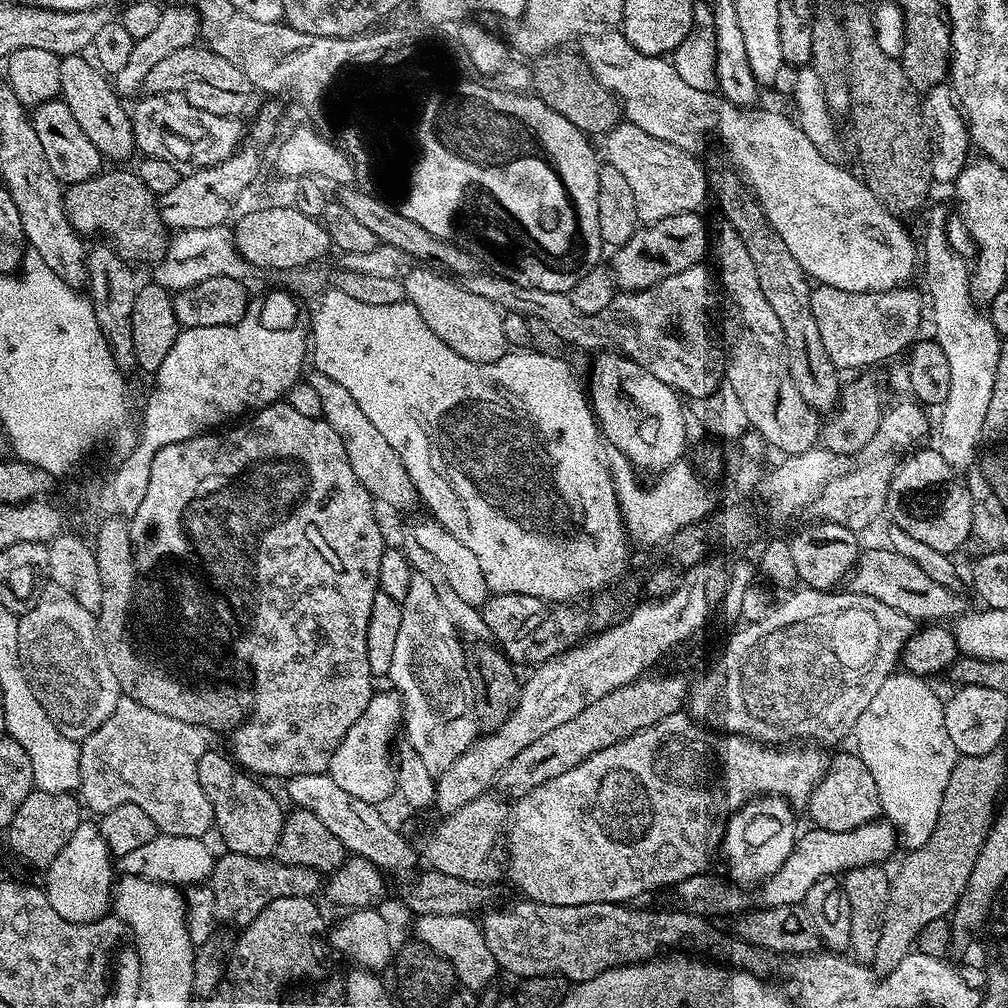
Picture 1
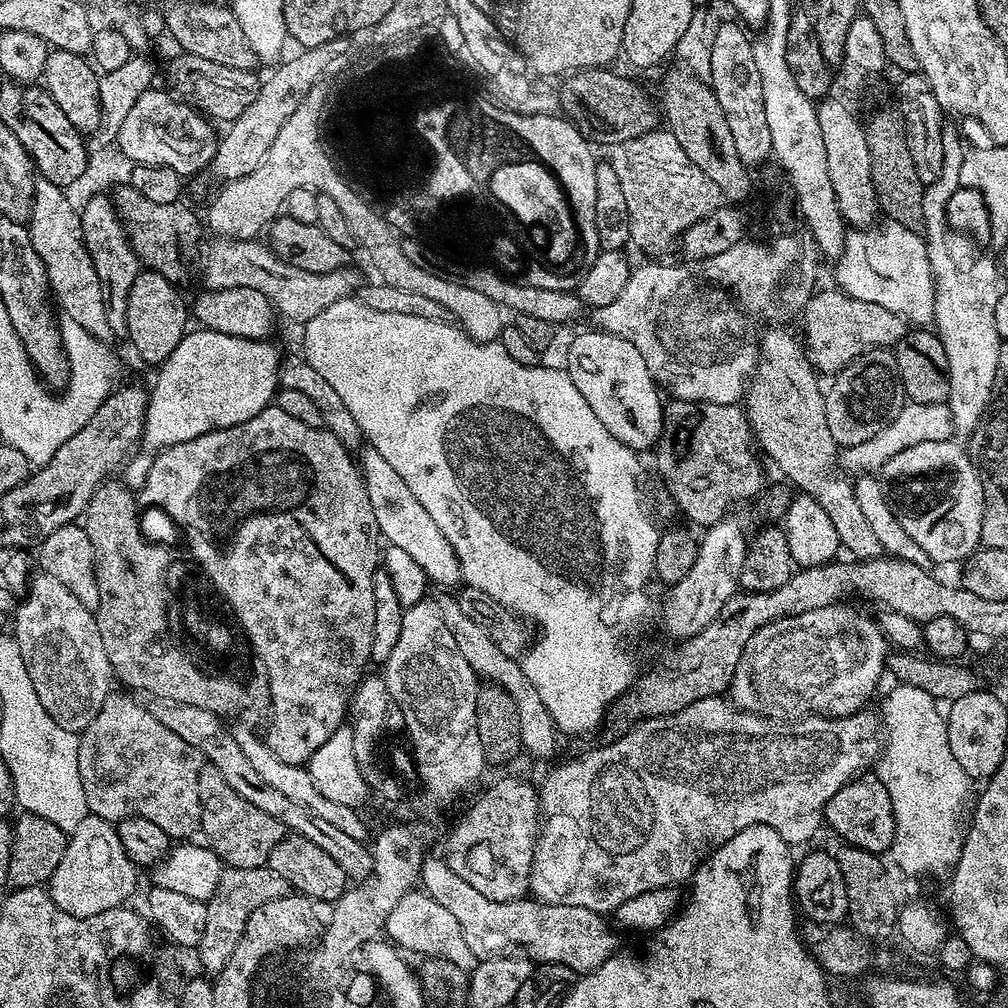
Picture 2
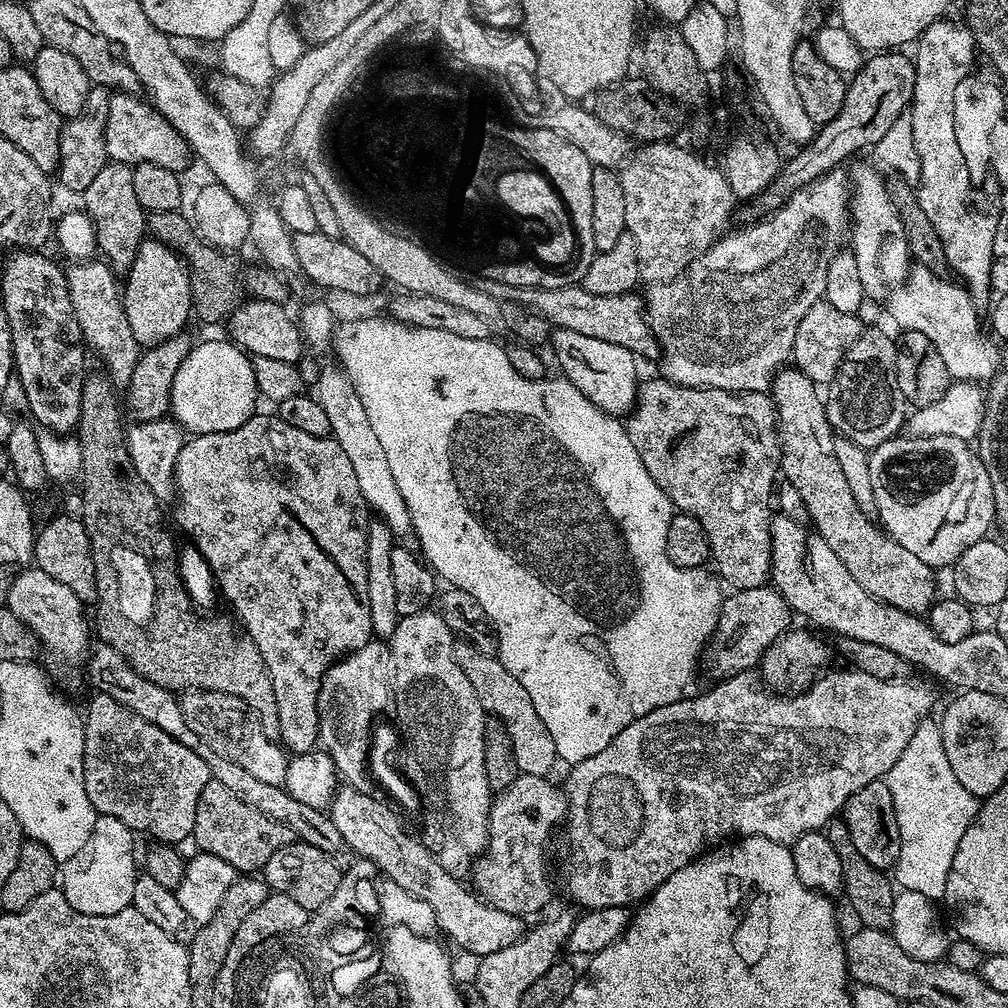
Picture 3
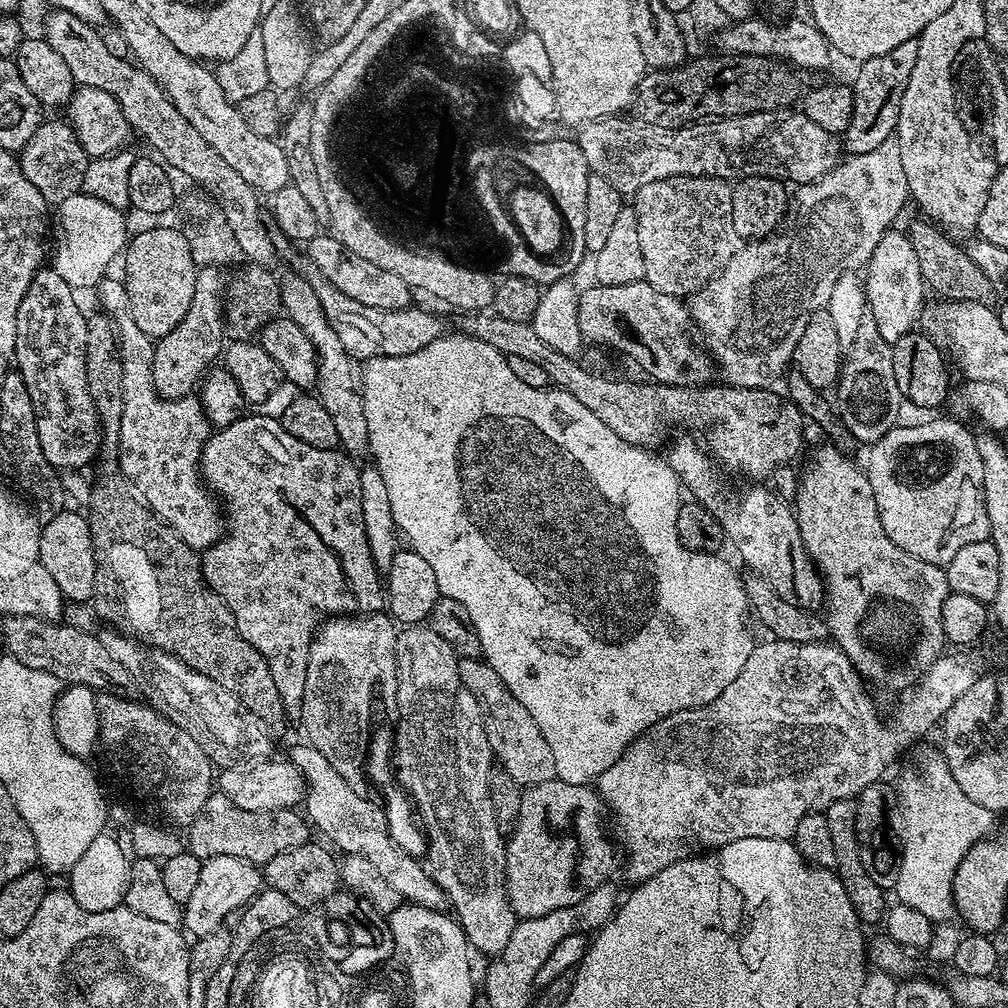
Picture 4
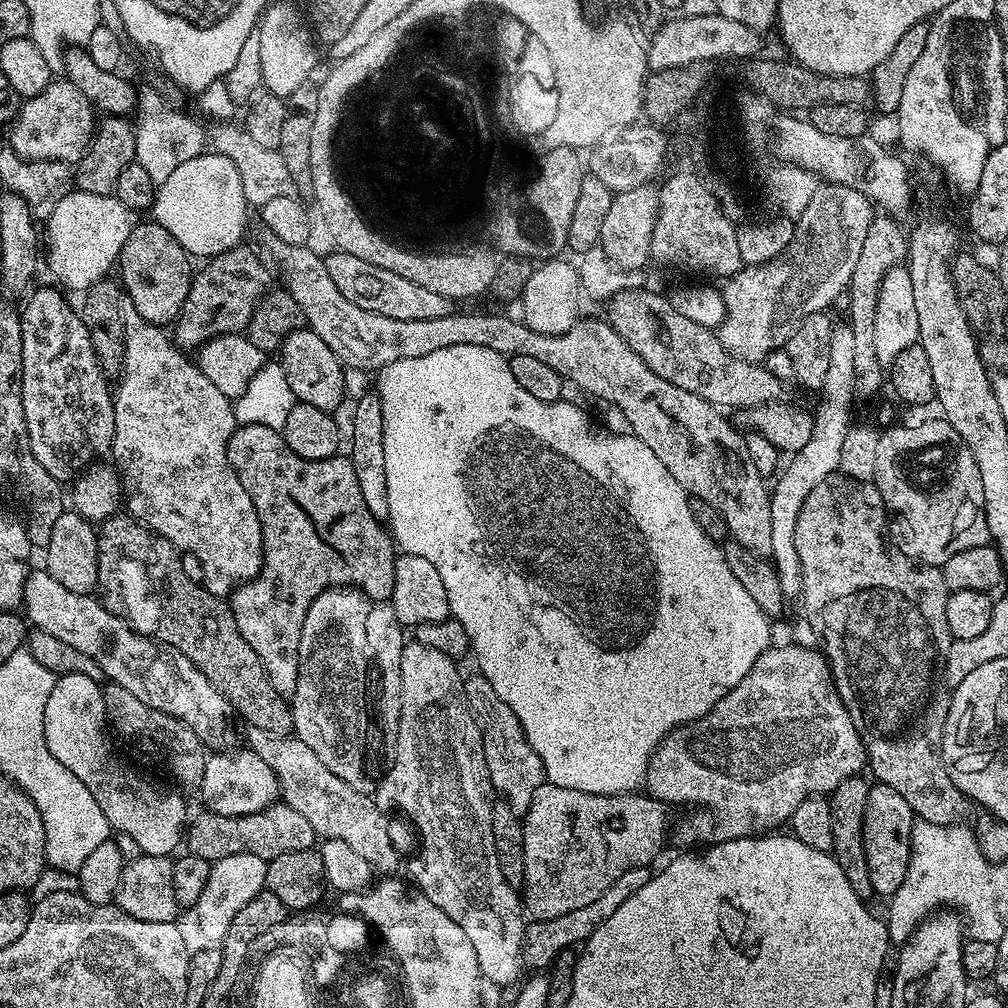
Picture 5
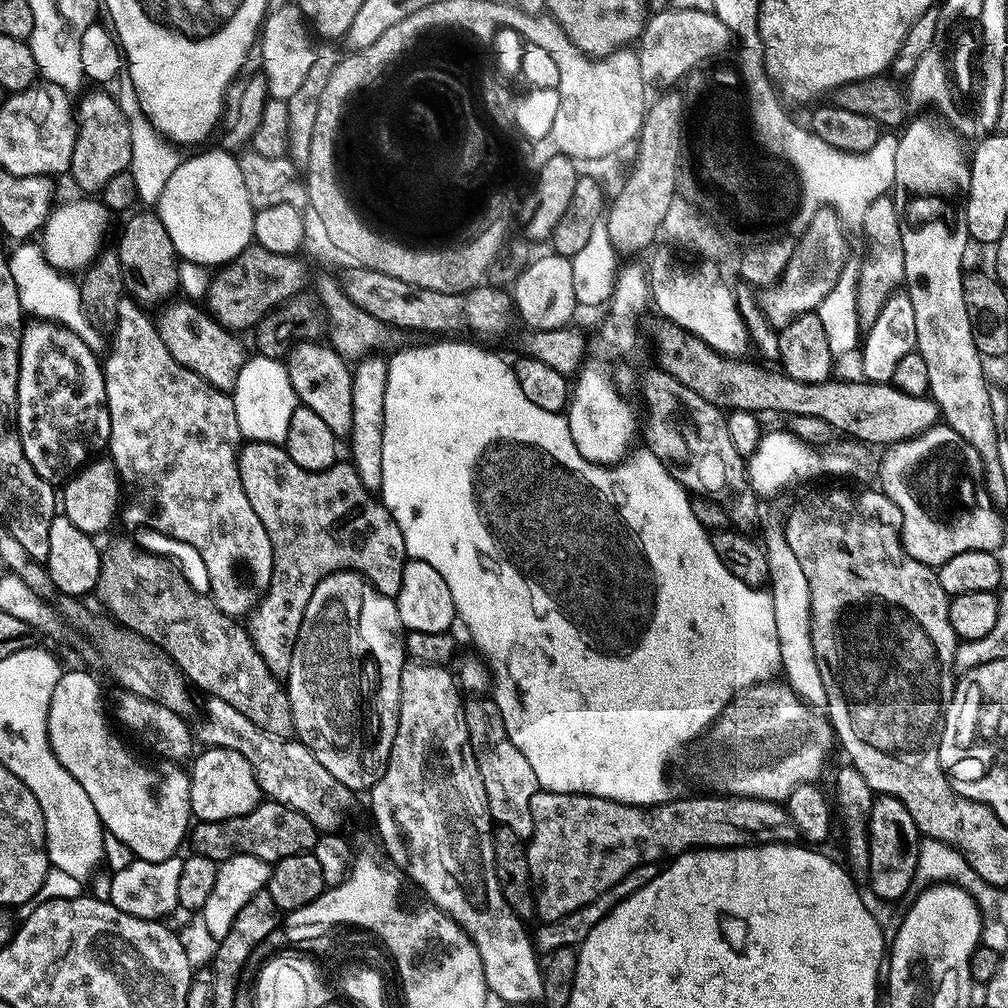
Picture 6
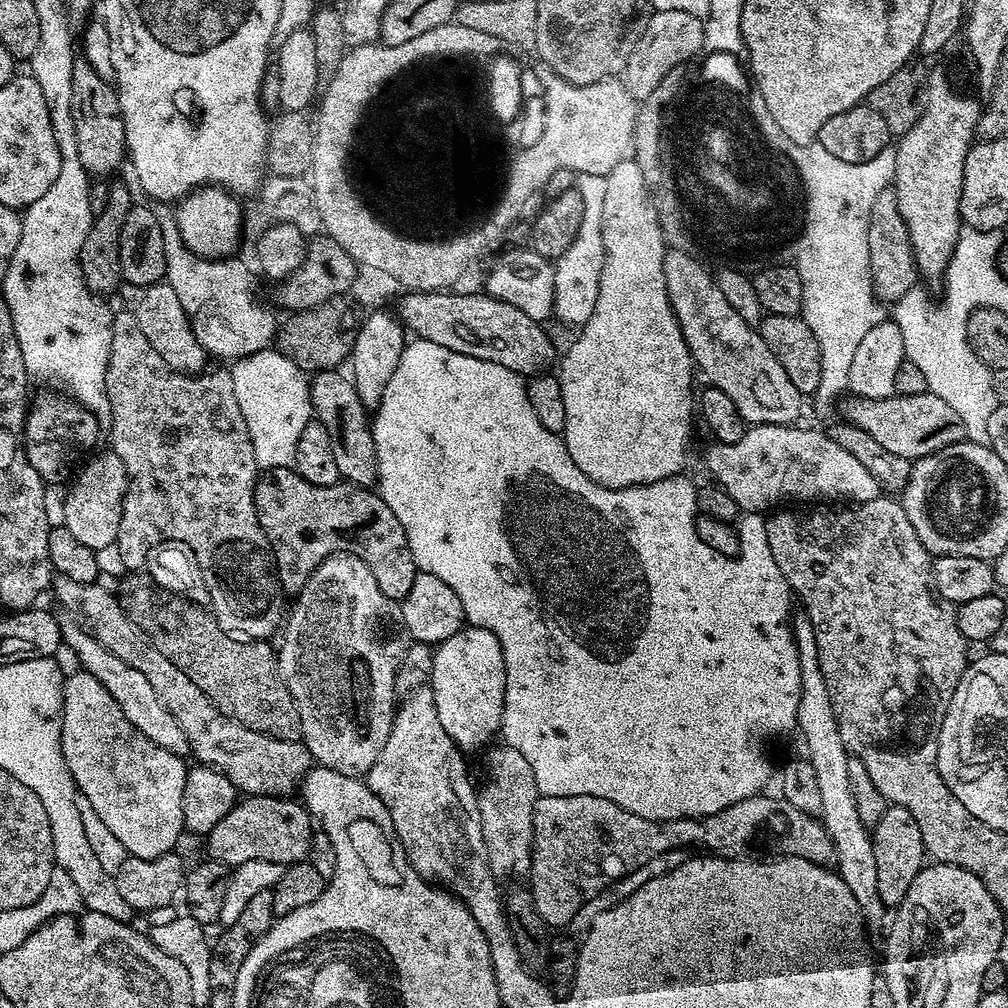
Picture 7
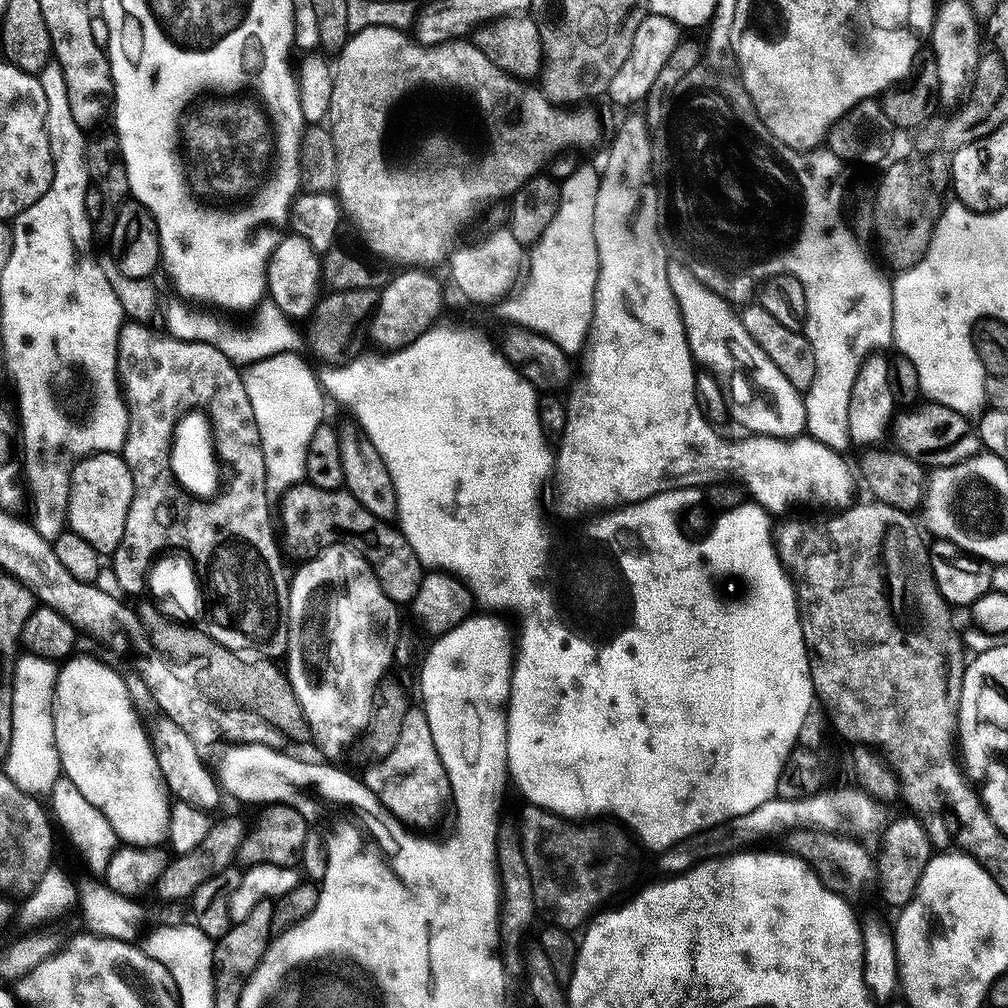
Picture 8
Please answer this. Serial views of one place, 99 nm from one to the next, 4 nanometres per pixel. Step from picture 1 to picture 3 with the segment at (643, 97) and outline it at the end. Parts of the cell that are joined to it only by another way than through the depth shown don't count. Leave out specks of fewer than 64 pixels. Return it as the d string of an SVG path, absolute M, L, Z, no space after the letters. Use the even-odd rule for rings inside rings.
M916 266L908 273L903 288L890 297L892 320L904 332L926 334L934 342L946 370L956 382L988 382L1000 371L1001 345L991 335L980 333L982 320L976 317L977 301L959 283L951 284L938 272Z

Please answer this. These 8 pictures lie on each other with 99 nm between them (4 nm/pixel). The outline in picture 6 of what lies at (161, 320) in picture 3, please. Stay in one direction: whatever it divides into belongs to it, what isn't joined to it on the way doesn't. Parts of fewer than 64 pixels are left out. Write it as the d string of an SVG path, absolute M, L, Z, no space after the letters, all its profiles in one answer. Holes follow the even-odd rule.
M152 210L142 211L146 212L133 211L131 213L133 216L125 222L124 229L120 232L120 244L115 245L115 250L122 262L127 295L137 302L148 305L155 300L165 301L173 295L172 291L176 292L179 289L179 268L182 260L177 255L174 243L171 242L170 235L167 234L166 227L157 213Z

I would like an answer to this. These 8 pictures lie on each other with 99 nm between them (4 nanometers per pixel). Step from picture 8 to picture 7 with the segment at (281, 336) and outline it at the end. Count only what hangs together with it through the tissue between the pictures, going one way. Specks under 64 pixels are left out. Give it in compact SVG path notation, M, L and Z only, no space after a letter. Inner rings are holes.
M166 202L153 205L152 213L162 229L166 255L165 281L174 290L200 345L209 355L237 360L267 349L275 339L278 320L256 298L256 282L249 266L239 256L202 258L189 250L180 234L175 209Z

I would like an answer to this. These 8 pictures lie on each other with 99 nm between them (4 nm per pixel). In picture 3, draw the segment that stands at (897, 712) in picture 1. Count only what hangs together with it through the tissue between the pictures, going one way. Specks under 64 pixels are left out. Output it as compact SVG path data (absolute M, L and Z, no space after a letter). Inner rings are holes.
M925 718L914 730L914 738L902 750L902 758L894 762L888 771L886 783L890 786L890 798L894 798L894 814L898 818L898 834L900 835L900 857L894 869L894 880L901 889L926 894L932 901L943 901L946 890L946 874L950 874L950 862L954 862L954 854L958 850L958 842L962 842L962 834L966 834L966 826L974 822L978 811L978 798L958 782L954 770L950 766L950 758L946 758L946 746L942 746L942 734L939 723Z

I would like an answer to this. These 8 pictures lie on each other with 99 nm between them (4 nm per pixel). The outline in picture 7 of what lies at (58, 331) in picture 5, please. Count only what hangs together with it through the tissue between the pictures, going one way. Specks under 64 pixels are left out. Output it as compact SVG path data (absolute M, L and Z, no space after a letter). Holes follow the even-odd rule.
M48 395L52 396L40 396L37 400L35 397L34 403L29 407L28 419L24 422L22 443L30 466L38 470L45 485L63 484L64 486L69 483L73 475L72 467L77 463L76 468L96 448L94 446L100 436L102 424L96 419L96 415L67 395Z

